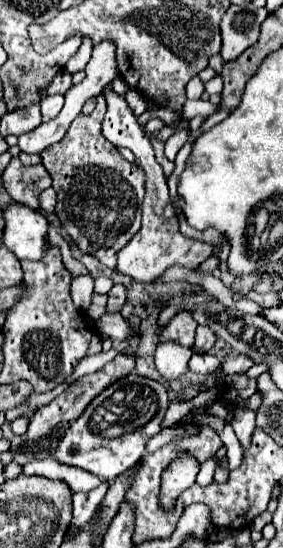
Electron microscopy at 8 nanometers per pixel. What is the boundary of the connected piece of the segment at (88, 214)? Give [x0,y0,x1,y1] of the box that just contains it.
[41,94,145,268]

